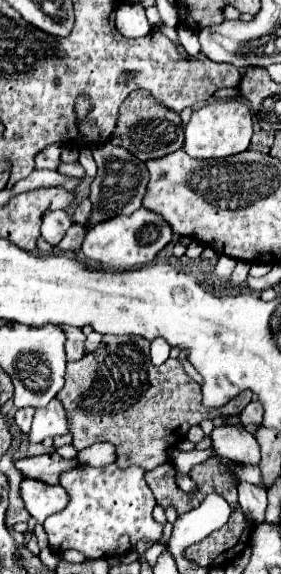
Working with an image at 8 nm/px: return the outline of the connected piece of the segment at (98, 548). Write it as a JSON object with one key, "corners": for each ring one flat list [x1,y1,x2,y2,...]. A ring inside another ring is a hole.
{"corners":[[80,464,62,474,60,486,68,492,70,502,64,510,48,516,44,522,52,552,62,554,64,550,74,548,88,558,124,556,134,550,140,538,160,540,162,526,152,518,156,498,144,480,142,468,120,468,118,464,92,468]]}

